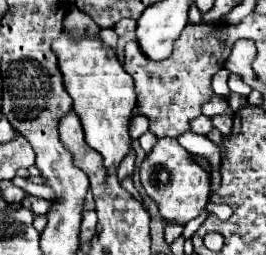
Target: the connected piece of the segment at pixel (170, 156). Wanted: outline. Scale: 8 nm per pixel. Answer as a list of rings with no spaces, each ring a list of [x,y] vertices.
[[[175,138],[157,140],[151,154],[141,164],[141,182],[147,196],[151,196],[159,204],[163,220],[187,224],[189,220],[197,218],[199,212],[209,202],[209,192],[211,192],[209,172],[201,168],[193,160],[193,154],[189,154]]]

